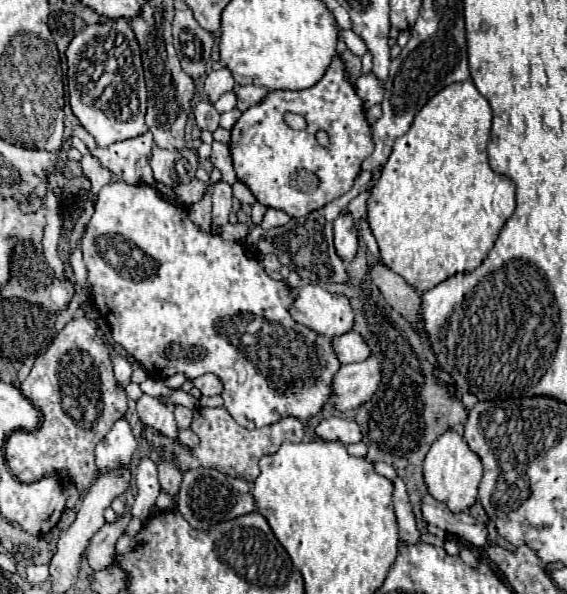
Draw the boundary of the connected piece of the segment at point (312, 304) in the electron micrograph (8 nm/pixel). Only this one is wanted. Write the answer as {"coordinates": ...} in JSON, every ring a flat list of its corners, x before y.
{"coordinates":[[307,284,297,288,297,298,291,306,291,316,315,330,317,334,335,338,347,334,355,326,353,306,347,296,331,294,319,284]]}

